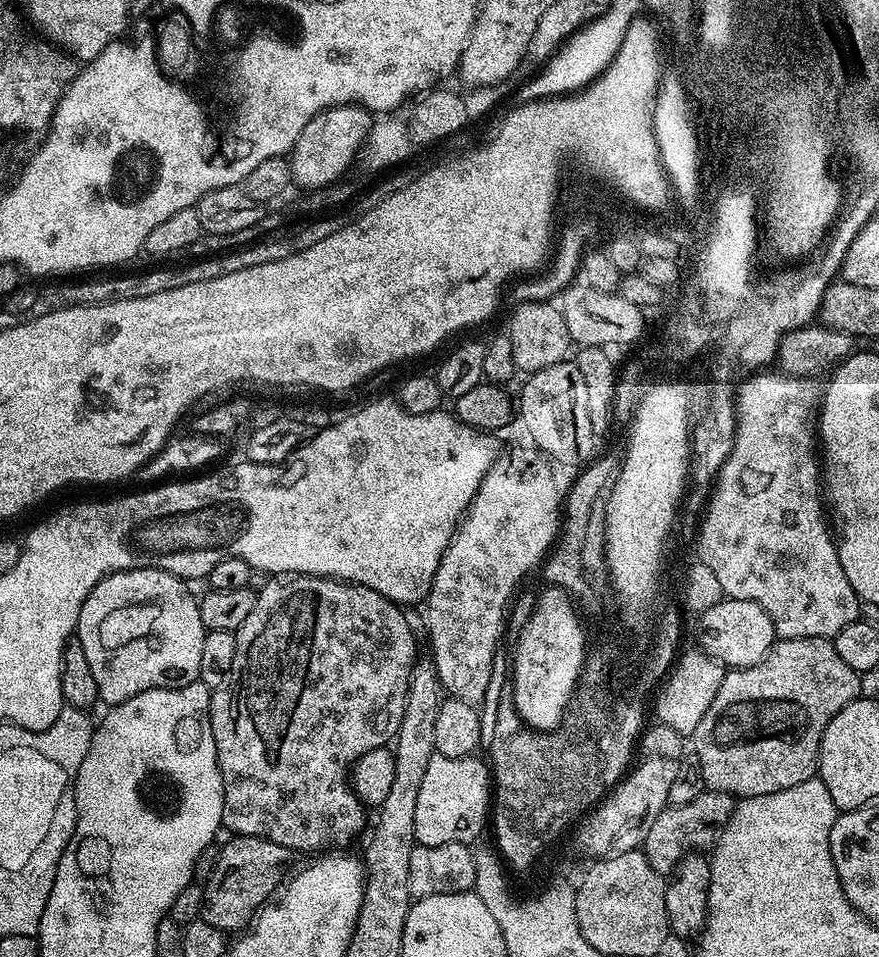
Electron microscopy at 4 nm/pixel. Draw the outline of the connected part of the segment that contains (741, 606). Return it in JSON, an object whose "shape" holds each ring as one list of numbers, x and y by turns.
{"shape":[[725,598,715,607,703,612,699,620,699,647,729,669,749,668,751,664,757,664,778,639,766,610,762,610,762,606,758,606,753,600]]}

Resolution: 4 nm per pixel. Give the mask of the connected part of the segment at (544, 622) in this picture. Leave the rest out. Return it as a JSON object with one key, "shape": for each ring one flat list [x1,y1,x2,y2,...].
{"shape":[[547,587,546,592,533,605,531,618,521,625,521,632,514,656,514,682,510,690,515,698,515,708,525,724,535,731,553,731,562,723,562,716,569,709,576,682,588,653,588,636,577,608,563,589]]}

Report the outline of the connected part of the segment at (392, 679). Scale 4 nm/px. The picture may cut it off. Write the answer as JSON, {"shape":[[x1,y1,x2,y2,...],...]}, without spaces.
{"shape":[[293,575,291,578,272,578,264,589,256,592,254,610,246,622,235,632,238,650,234,654,234,670,221,688,211,693,208,702,208,717,214,734,216,761,224,783,224,809,222,824,228,832,238,835,252,835,254,838,268,839,289,850,297,848,308,852,311,848,324,850,327,844,348,844,364,828,365,805,353,792,350,783,352,765,358,758,375,748,391,745,402,726,402,714,408,701,408,687,412,677,412,667,416,665,418,636,411,632,409,623,403,618,404,608,360,584,350,584,333,580,326,576]]}

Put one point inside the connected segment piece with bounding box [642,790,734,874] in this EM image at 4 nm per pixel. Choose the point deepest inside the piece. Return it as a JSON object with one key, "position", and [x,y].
{"position":[679,830]}

